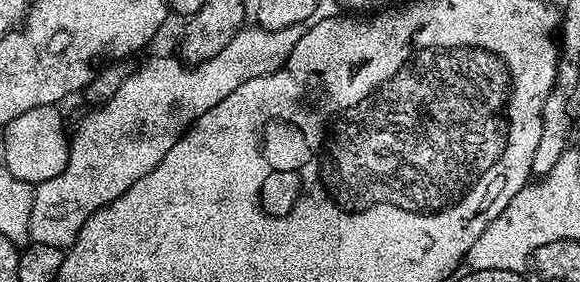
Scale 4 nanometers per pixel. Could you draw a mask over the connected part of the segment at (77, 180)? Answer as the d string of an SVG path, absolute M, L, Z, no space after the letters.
M293 23L293 27L285 27L281 31L270 33L268 29L258 27L244 27L239 30L233 39L229 39L228 45L213 59L205 59L200 65L188 65L179 60L178 56L155 57L147 61L139 70L128 72L127 78L113 91L113 95L107 101L102 102L83 122L80 123L69 137L67 150L67 162L65 171L53 179L45 179L40 185L34 186L33 205L29 214L30 240L34 243L49 243L61 250L68 250L77 239L81 227L89 219L89 215L96 213L101 207L105 207L113 199L125 195L137 179L149 175L161 159L183 137L184 133L195 124L209 107L217 107L225 95L237 91L241 83L249 79L257 79L277 71L289 59L293 47L301 43L304 23Z

